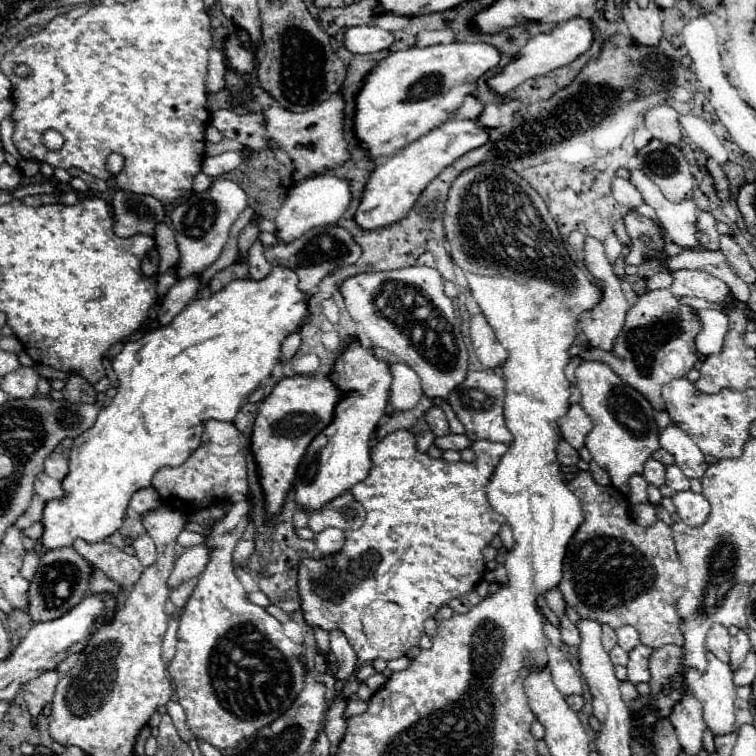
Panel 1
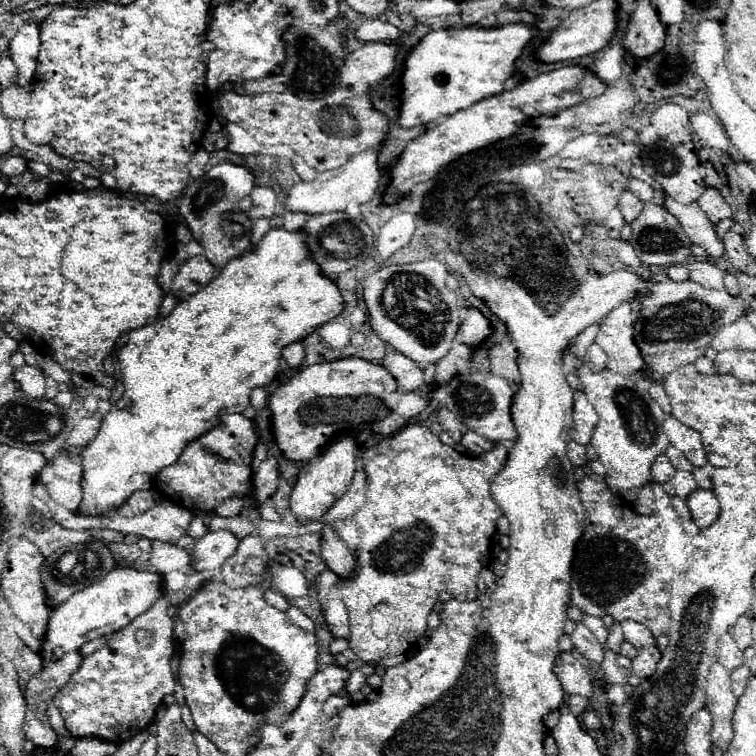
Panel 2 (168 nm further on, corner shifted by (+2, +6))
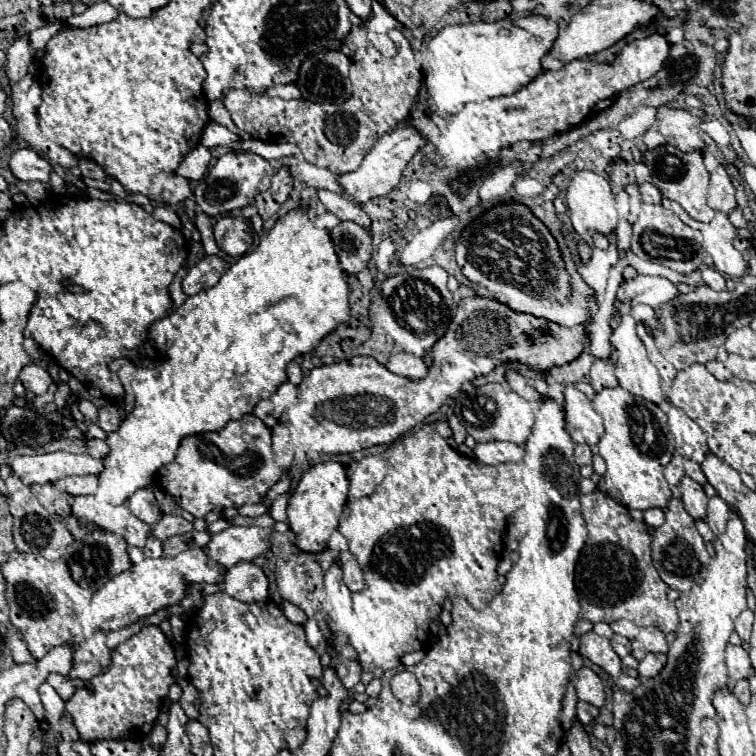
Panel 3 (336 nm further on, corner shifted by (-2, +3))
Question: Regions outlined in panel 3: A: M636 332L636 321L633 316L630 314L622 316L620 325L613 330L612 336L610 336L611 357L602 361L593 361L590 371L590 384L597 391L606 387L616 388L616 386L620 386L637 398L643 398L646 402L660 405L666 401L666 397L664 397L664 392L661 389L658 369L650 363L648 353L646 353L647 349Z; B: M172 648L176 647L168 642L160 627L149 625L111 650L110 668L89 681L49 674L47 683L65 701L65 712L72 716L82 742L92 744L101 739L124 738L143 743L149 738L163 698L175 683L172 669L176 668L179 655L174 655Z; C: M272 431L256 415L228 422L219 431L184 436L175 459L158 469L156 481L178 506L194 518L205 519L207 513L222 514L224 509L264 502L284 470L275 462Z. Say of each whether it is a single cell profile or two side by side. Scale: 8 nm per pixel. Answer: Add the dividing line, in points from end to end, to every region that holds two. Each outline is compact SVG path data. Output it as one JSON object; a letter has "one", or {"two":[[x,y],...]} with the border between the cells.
{"A":{"two":[[602,361],[605,360],[611,366],[613,375],[619,385]]},"B":{"two":[[91,680],[92,689],[90,691],[80,687],[65,702]]},"C":"one"}

